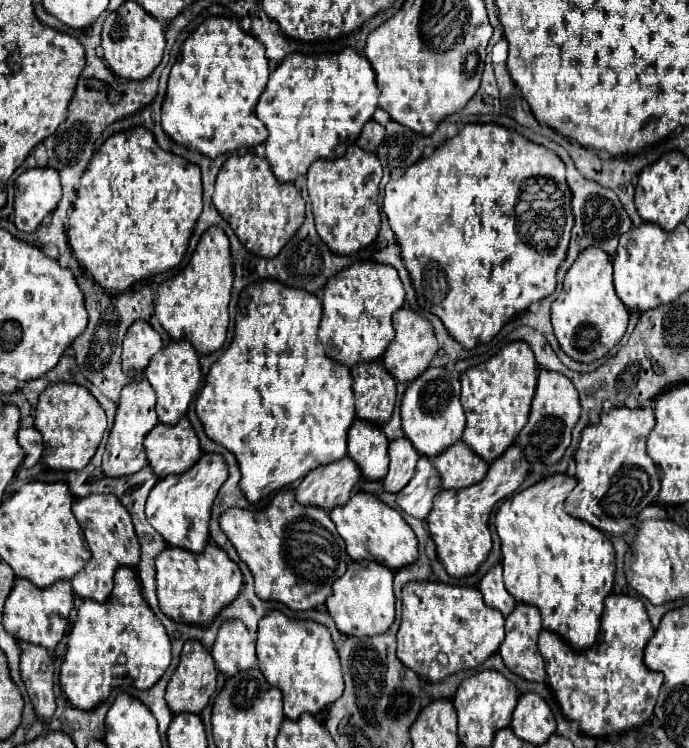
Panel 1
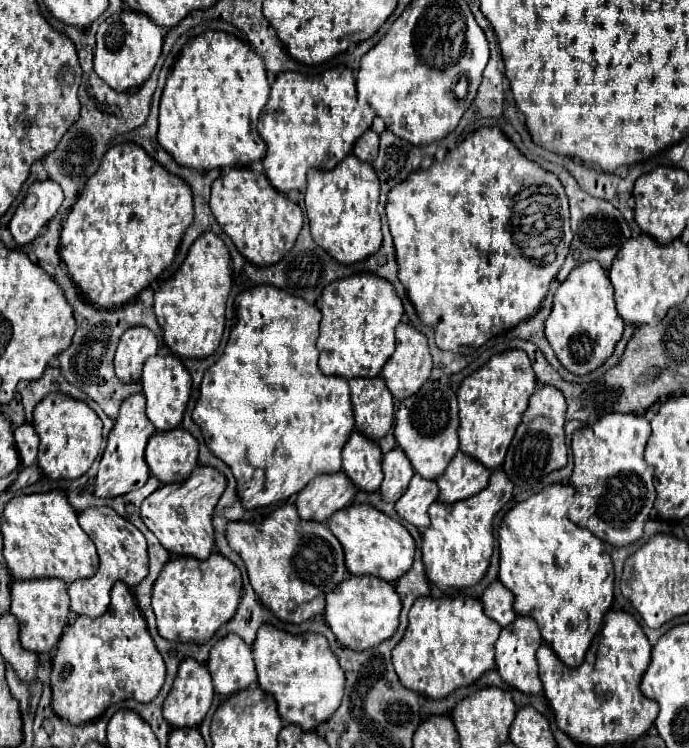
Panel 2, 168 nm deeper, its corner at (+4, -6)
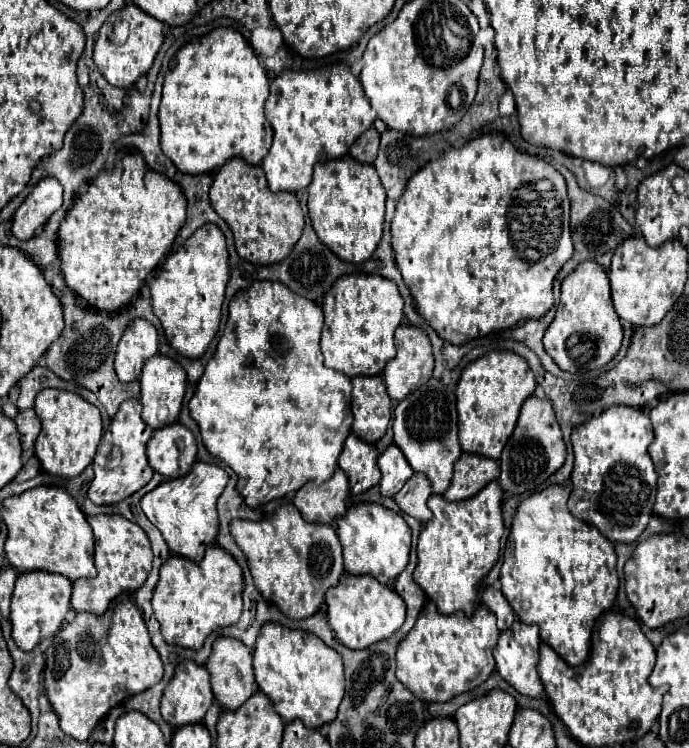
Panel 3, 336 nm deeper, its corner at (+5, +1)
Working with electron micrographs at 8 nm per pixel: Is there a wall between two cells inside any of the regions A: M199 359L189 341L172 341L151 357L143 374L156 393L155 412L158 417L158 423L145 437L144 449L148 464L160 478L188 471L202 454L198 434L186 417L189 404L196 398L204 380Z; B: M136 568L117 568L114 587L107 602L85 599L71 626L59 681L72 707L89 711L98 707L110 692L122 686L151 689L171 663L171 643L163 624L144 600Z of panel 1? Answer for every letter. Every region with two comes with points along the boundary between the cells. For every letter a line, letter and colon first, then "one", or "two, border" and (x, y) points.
A: two, border (185, 416), (174, 424), (158, 422)
B: one

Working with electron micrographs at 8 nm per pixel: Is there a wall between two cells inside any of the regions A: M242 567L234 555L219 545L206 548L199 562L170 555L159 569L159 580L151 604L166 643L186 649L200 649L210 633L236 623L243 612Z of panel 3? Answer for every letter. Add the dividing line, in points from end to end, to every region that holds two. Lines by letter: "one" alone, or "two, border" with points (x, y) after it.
A: one

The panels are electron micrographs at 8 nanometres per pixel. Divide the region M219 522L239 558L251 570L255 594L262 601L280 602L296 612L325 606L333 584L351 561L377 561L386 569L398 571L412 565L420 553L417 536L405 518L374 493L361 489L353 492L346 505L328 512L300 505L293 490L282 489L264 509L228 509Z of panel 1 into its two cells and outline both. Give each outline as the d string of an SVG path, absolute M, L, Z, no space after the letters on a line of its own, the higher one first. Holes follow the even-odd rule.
M282 489L276 492L270 504L260 511L228 509L221 514L219 522L223 533L239 553L239 558L251 570L255 578L255 594L258 594L262 601L280 602L292 611L307 611L325 606L326 599L331 596L333 584L339 576L344 575L351 562L345 543L328 512L300 505L293 490Z
M357 489L346 505L334 507L328 515L341 535L351 561L377 561L386 569L398 571L419 558L420 547L411 526L396 509L380 501L374 493Z

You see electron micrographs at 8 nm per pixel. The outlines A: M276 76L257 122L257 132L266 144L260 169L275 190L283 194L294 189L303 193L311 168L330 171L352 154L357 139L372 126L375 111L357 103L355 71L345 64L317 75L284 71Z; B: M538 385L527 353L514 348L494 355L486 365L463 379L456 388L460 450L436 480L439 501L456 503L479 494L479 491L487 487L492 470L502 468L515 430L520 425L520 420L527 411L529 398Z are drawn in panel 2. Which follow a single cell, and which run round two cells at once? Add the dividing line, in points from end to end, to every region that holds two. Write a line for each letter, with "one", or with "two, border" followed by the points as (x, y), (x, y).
A: one
B: two, border (459, 450), (469, 454), (491, 470)

